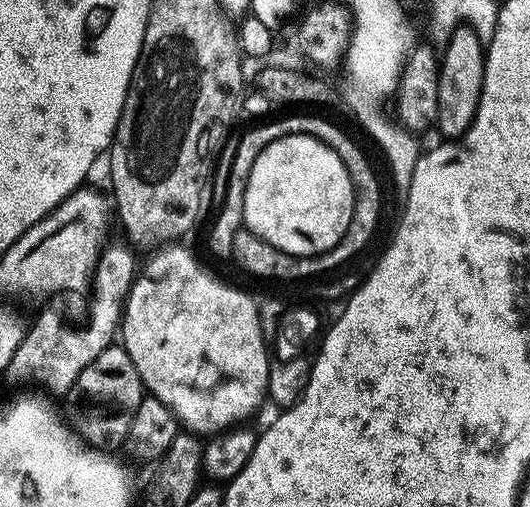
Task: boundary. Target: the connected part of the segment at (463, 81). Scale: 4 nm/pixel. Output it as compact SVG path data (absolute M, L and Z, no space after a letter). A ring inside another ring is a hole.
M459 25L449 32L446 48L440 51L438 68L438 117L436 131L450 141L457 141L472 125L476 117L476 109L480 105L482 86L484 85L484 69L486 68L486 52L483 42L471 26Z

